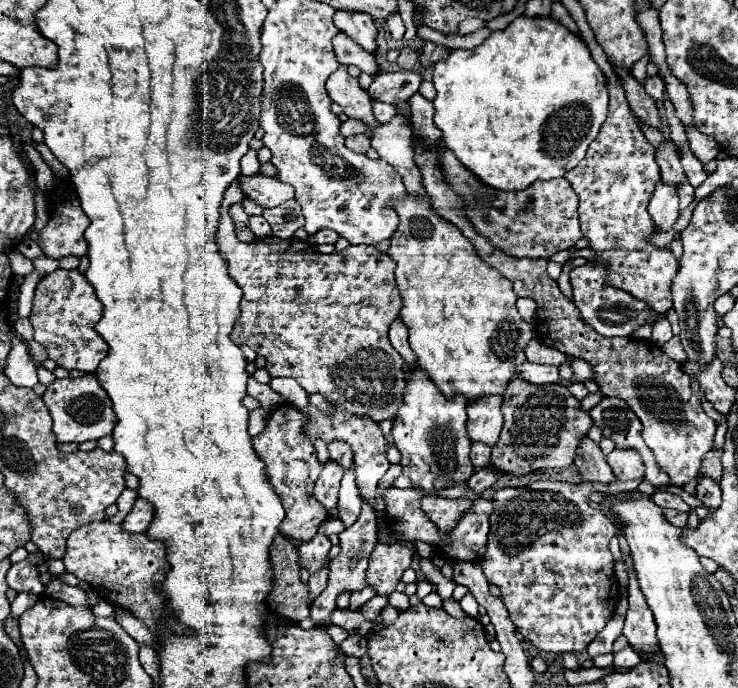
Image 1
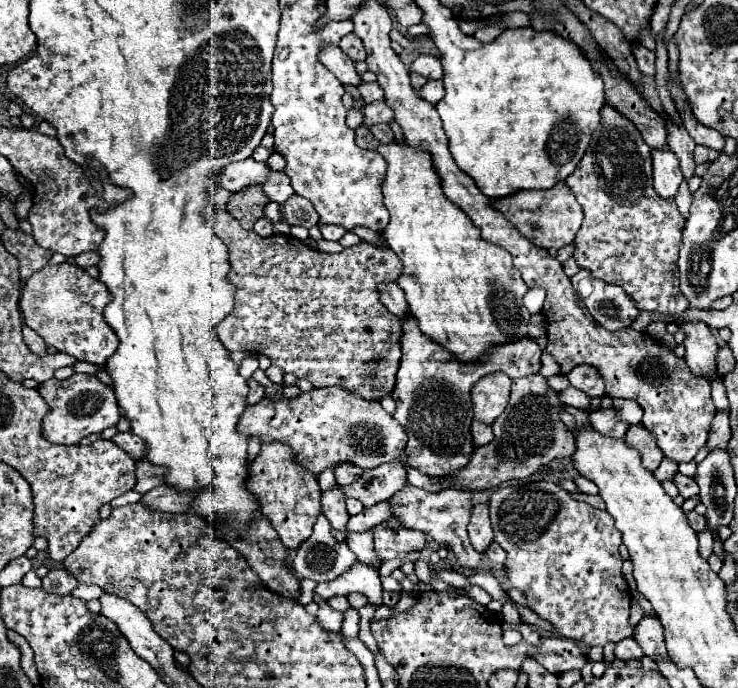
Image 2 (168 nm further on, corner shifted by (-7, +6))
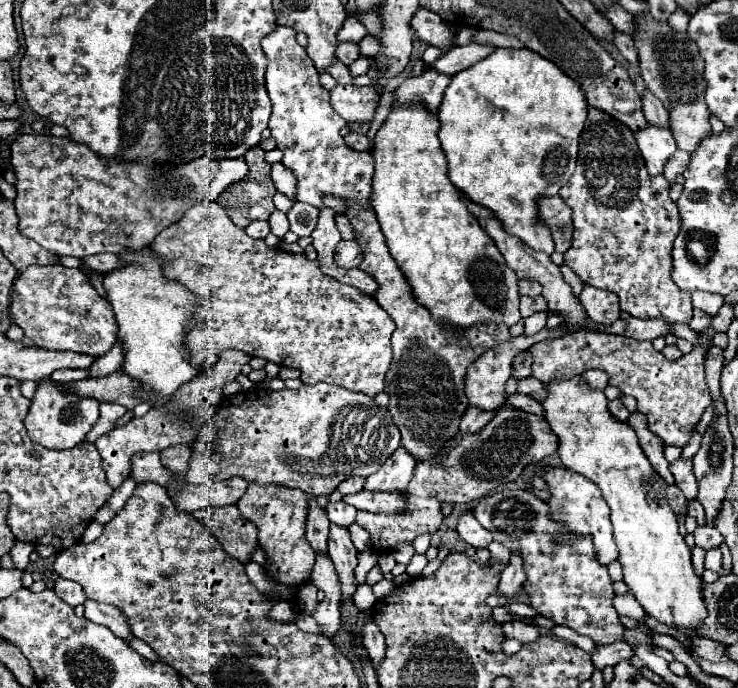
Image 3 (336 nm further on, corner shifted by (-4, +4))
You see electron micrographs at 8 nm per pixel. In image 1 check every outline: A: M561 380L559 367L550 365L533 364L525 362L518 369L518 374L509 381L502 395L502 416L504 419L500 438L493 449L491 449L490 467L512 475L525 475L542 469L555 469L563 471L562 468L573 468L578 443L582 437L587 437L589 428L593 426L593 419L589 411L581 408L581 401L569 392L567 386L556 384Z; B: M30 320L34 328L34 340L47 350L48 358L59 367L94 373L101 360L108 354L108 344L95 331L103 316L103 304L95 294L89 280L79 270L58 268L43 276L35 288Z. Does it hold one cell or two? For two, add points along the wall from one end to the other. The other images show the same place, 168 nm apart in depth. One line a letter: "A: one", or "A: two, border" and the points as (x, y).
A: two, border (516, 377), (519, 376), (533, 383), (555, 383)
B: one

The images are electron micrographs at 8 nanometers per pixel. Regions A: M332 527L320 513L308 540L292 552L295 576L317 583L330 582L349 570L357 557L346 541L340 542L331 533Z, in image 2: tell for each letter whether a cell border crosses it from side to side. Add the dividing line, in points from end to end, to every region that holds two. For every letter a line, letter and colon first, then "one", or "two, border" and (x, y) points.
A: one

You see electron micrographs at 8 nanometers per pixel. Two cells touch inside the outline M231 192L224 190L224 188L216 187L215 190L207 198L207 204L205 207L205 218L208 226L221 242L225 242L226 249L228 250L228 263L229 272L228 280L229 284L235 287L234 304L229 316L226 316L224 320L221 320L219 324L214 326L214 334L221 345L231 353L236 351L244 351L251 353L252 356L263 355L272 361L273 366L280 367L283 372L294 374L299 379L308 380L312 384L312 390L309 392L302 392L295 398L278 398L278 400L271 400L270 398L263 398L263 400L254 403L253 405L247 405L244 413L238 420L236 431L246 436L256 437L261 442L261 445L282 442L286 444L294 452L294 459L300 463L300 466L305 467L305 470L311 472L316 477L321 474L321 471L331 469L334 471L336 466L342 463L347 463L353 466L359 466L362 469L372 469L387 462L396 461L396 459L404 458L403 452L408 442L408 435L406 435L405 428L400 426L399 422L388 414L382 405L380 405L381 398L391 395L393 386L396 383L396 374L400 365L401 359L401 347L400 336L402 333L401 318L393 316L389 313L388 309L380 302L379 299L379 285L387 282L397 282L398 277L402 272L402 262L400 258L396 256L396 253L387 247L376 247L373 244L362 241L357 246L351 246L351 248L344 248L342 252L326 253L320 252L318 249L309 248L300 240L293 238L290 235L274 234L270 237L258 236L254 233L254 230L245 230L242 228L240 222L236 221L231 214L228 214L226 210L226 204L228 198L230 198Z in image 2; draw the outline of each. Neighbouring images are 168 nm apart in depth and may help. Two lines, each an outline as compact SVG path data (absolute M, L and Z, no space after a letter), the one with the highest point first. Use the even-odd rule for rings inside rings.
M216 187L207 198L205 218L208 226L228 250L229 284L235 287L234 304L229 316L214 326L214 334L231 353L244 351L263 355L283 372L308 380L315 388L340 386L358 396L379 401L391 395L400 365L401 318L393 316L380 302L379 285L397 282L402 262L387 247L376 247L362 241L342 252L326 253L309 248L290 235L258 236L245 230L226 210L231 192Z
M340 386L312 387L309 392L302 392L295 398L282 397L278 400L271 400L264 397L258 403L246 406L238 420L236 431L249 436L249 438L256 437L261 445L272 442L286 444L294 452L296 462L316 477L323 470L334 471L336 466L342 463L359 466L362 469L372 469L404 458L403 452L408 442L405 428L402 428L393 415L388 414L382 408L380 401L366 400L355 392L340 388Z

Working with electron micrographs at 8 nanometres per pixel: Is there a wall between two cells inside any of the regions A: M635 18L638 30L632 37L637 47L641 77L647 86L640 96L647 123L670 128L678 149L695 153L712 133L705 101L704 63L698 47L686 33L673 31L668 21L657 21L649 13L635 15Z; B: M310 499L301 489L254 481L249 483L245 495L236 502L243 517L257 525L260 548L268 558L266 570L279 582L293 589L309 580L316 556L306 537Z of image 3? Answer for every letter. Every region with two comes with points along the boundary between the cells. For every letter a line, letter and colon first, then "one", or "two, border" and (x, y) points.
A: two, border (646, 90), (651, 92), (662, 103), (668, 113), (670, 127)
B: one

